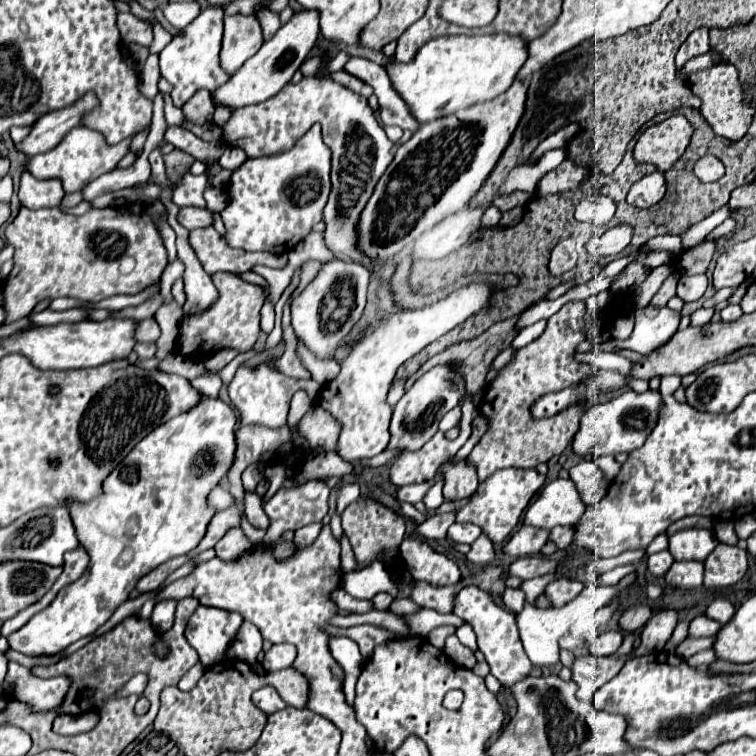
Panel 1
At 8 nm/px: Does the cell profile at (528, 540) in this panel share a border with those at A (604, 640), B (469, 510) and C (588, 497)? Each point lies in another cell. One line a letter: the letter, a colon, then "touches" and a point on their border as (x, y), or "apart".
A: apart
B: touches (511, 533)
C: apart

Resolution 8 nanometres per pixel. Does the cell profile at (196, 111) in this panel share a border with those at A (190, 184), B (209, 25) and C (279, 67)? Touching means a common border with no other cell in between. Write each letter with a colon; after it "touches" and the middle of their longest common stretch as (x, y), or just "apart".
A: apart
B: touches (194, 93)
C: touches (211, 100)

